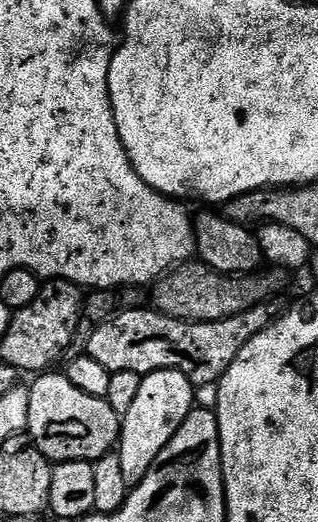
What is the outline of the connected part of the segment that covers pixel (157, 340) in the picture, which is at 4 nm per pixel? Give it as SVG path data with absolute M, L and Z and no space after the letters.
M279 300L262 302L254 306L249 312L241 312L229 320L220 322L186 322L180 318L170 318L167 314L160 314L154 308L124 308L107 322L101 323L92 330L90 336L85 339L85 353L93 360L98 360L104 368L109 368L112 374L117 372L137 372L138 374L152 374L158 370L176 370L190 380L192 386L202 388L210 384L218 383L219 379L237 360L237 352L253 340L269 324L275 321L285 309L284 303Z

